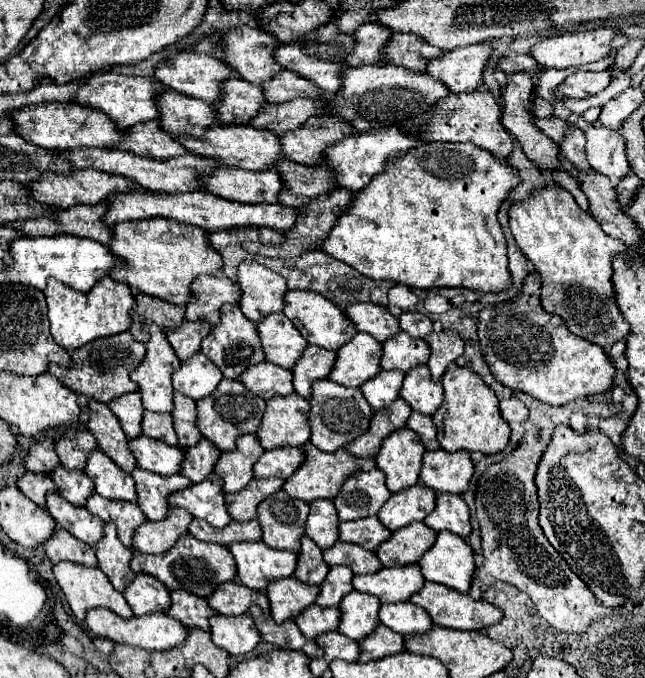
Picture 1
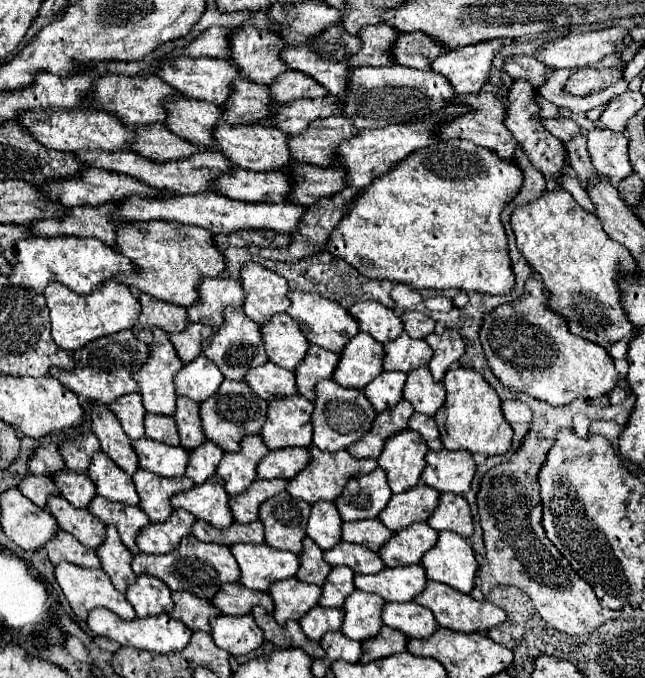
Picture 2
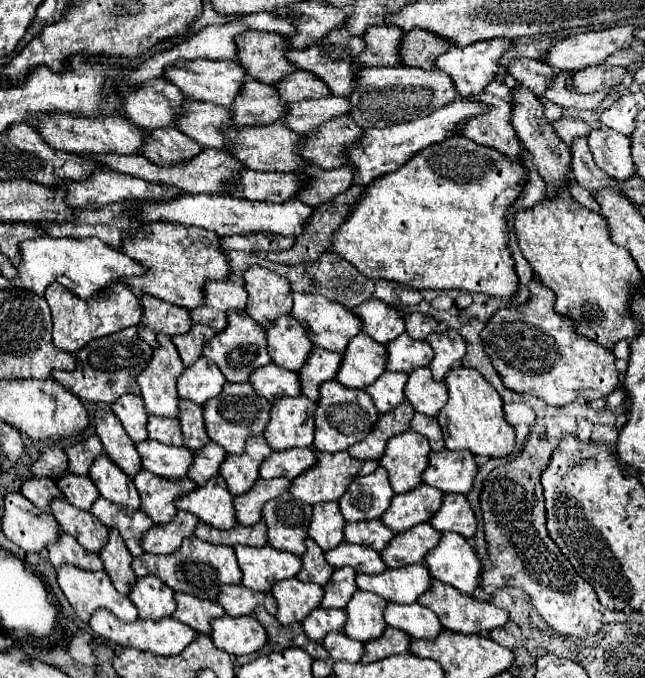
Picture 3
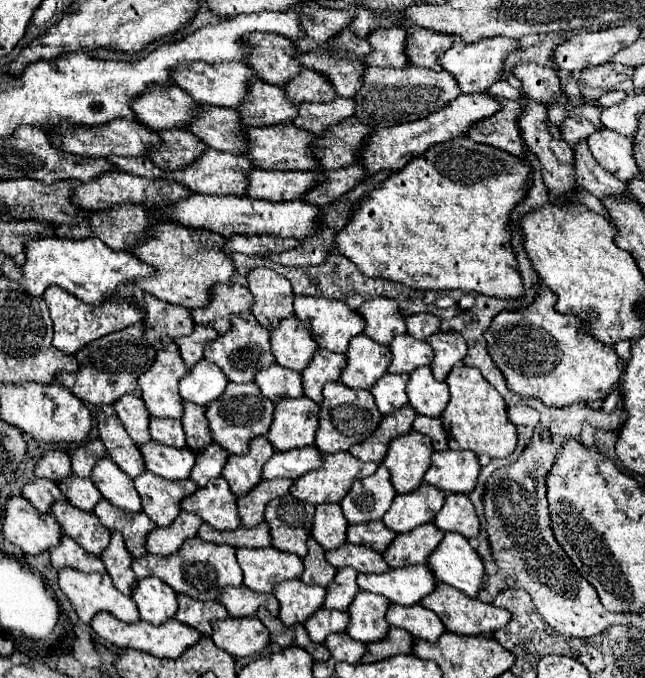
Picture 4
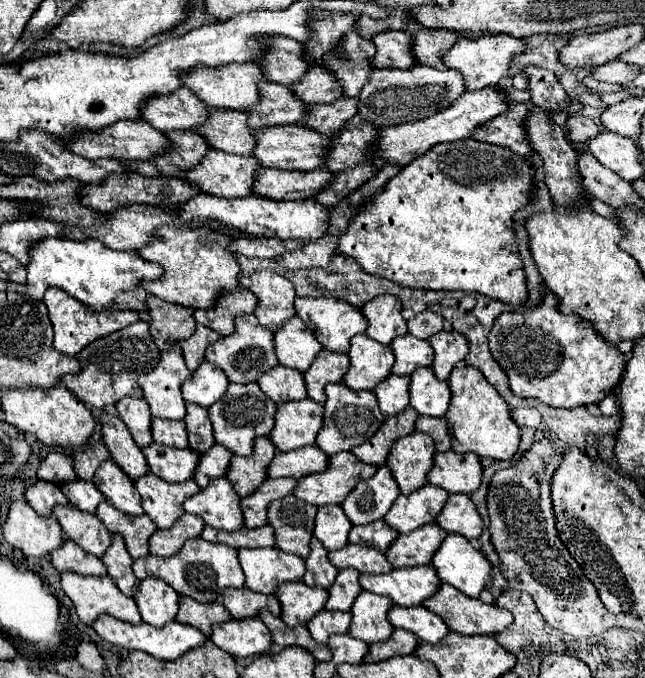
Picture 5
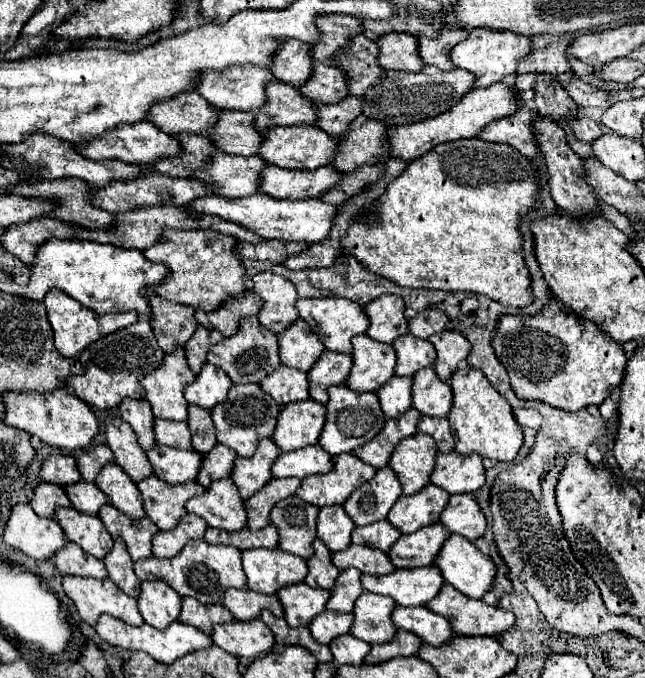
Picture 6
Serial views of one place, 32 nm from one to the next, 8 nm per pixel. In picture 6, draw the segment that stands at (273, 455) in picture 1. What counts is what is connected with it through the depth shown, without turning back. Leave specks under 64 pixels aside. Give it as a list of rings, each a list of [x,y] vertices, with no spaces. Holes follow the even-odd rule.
[[[320,444],[308,446],[296,452],[282,452],[276,464],[272,466],[272,474],[276,478],[306,478],[312,474],[328,474],[334,468],[334,456],[324,452]]]

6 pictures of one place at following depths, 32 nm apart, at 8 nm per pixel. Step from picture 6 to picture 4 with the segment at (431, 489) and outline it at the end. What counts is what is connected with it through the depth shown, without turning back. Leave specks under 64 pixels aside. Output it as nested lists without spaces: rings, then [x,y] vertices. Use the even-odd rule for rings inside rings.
[[[422,484],[412,494],[398,494],[384,514],[384,524],[394,532],[410,532],[424,522],[432,522],[432,516],[444,506],[446,494],[440,488]]]

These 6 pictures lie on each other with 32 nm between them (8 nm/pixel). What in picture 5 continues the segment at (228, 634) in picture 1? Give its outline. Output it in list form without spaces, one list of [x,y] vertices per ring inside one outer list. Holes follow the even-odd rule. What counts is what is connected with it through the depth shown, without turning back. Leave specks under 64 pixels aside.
[[[260,618],[246,620],[230,620],[222,624],[214,624],[214,632],[210,640],[236,658],[264,654],[272,646],[272,634]]]

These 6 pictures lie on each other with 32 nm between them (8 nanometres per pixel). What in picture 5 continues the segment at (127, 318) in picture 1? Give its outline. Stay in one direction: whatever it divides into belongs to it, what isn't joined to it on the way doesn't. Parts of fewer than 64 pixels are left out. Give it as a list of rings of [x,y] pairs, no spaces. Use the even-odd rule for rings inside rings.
[[[50,288],[44,296],[44,304],[48,306],[48,314],[50,314],[50,322],[54,326],[54,346],[64,352],[66,356],[76,356],[84,346],[88,346],[90,342],[108,336],[116,330],[122,330],[134,322],[140,320],[140,314],[136,310],[104,310],[104,312],[96,312],[88,306],[84,306],[82,302],[78,302],[76,298],[72,298],[70,294],[66,294],[60,288]]]

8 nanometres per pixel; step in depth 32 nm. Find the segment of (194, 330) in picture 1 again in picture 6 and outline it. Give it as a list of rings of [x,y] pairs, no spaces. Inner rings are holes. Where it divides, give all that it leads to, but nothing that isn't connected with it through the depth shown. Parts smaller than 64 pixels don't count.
[[[198,326],[196,334],[184,346],[186,356],[188,356],[188,364],[190,364],[190,368],[192,368],[194,374],[200,374],[200,368],[204,368],[206,356],[208,356],[208,348],[212,344],[222,342],[222,340],[224,340],[224,336],[220,332],[208,330],[204,326]]]

